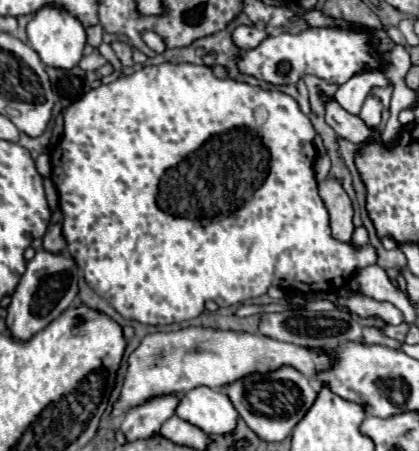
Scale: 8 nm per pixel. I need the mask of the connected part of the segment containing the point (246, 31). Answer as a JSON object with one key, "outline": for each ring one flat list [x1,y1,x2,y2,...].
{"outline":[[240,25,234,29,232,39,240,49,254,49,256,45,260,45,260,41,264,41,268,37,266,29,256,27,256,25]]}

